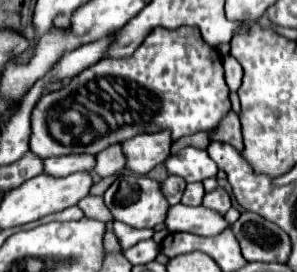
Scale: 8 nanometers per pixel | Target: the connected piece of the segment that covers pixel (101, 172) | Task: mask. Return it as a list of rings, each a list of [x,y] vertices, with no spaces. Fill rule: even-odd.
[[[114,144],[110,148],[106,148],[104,152],[100,152],[96,156],[96,166],[94,166],[94,172],[100,176],[100,178],[108,178],[116,172],[120,172],[124,168],[124,154],[120,150],[120,144]]]

